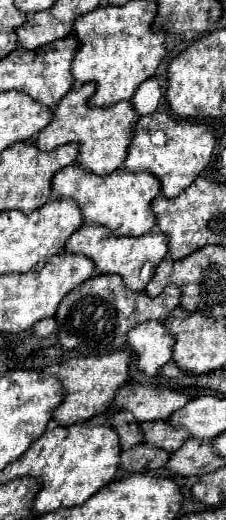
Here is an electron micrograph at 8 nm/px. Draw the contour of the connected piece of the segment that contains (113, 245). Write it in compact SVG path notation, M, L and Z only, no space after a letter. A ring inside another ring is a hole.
M83 225L79 231L71 235L67 241L67 251L87 255L95 261L99 273L117 273L123 277L125 285L133 291L143 291L147 283L153 279L157 265L163 261L169 249L169 239L165 233L153 229L141 237L111 237L111 231L101 225Z

